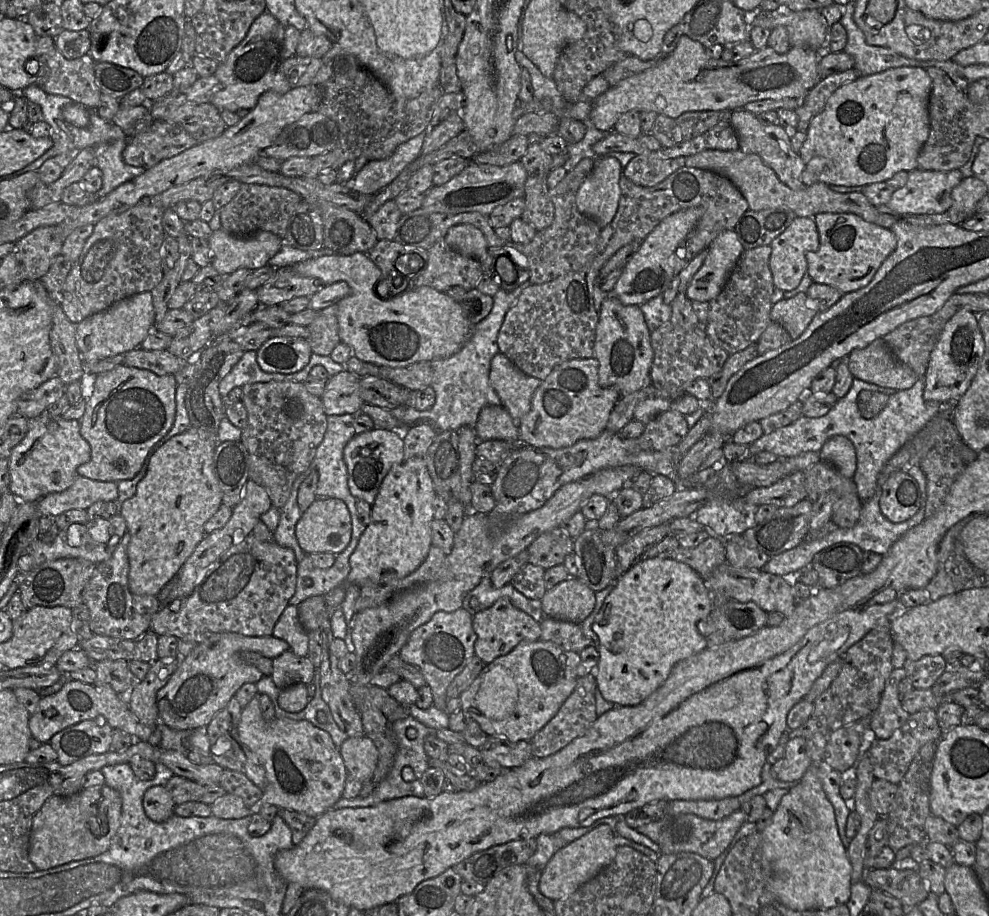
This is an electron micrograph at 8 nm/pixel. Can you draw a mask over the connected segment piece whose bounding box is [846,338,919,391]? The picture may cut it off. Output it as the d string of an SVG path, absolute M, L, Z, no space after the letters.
M882 338L876 339L863 349L856 349L846 358L848 368L853 378L872 383L880 387L891 388L896 391L911 388L919 379L913 370L899 362L891 353Z

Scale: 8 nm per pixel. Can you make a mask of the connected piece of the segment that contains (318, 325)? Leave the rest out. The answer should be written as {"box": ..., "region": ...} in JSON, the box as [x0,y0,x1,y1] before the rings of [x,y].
{"box":[308,304,341,356],"region":[[[337,304],[328,306],[319,311],[308,326],[312,353],[321,356],[330,356],[333,349],[341,342],[337,319]]]}

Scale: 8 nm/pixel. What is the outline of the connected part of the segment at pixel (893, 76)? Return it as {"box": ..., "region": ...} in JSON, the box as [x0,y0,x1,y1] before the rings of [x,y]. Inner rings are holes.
{"box":[799,67,932,186],"region":[[[898,67],[860,76],[838,88],[824,108],[810,121],[806,139],[799,151],[803,161],[802,182],[805,186],[816,182],[838,186],[866,186],[885,182],[899,171],[917,169],[917,159],[930,134],[929,98],[932,81],[921,67]]]}

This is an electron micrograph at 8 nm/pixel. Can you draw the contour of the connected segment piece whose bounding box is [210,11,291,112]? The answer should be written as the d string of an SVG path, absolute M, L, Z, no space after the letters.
M264 11L252 23L246 37L219 64L214 75L218 79L217 90L210 103L221 110L237 112L252 110L260 96L267 91L285 94L291 87L280 71L281 51L284 45L285 27L268 11Z

